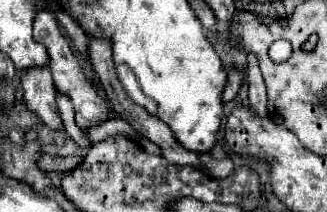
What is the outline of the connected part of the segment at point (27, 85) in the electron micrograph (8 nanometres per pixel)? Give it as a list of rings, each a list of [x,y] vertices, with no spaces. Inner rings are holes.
[[[32,67],[20,73],[24,99],[28,109],[34,111],[48,127],[58,129],[62,125],[58,117],[58,107],[54,101],[54,83],[48,67]]]

